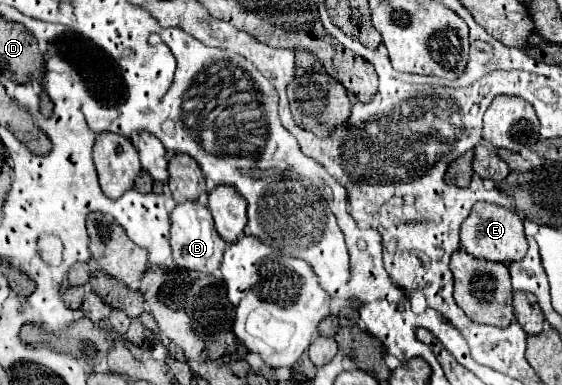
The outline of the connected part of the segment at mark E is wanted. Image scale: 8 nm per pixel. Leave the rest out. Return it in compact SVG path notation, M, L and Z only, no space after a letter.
M478 202L472 208L472 214L460 226L460 248L474 258L482 258L490 262L504 262L504 264L518 262L526 256L528 250L522 218L516 212L510 212L502 206Z

